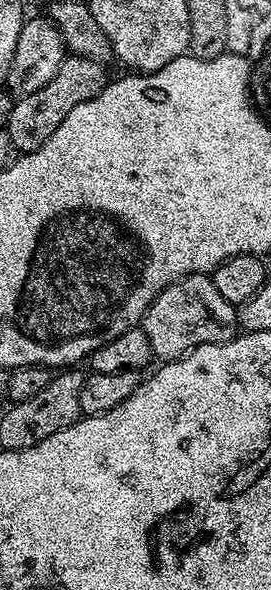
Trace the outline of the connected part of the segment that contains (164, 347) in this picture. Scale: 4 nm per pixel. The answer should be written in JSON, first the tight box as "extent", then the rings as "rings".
{"extent":[142,272,238,362],"rings":[[[195,272],[193,276],[183,276],[180,280],[175,280],[146,310],[142,327],[146,334],[146,339],[150,341],[150,350],[157,361],[167,362],[179,360],[181,356],[192,352],[203,344],[221,344],[232,339],[238,332],[238,308],[237,305],[226,302],[222,294],[214,287],[211,275]]]}

